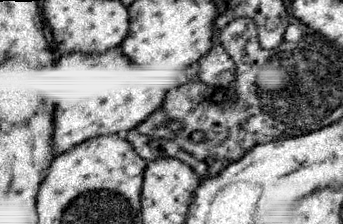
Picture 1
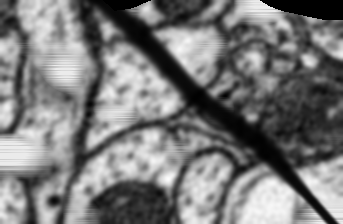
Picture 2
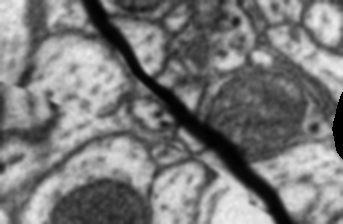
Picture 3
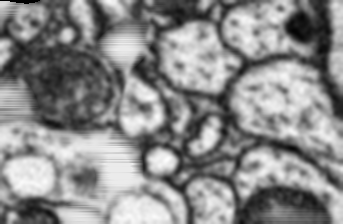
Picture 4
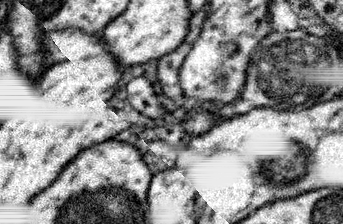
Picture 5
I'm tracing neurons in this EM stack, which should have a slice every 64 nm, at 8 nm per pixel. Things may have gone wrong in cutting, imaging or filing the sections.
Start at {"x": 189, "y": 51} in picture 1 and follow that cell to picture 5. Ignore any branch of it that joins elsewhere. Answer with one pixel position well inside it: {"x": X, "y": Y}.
{"x": 157, "y": 21}

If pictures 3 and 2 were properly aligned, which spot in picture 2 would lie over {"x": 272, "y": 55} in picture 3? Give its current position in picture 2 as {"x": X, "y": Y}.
{"x": 319, "y": 58}

